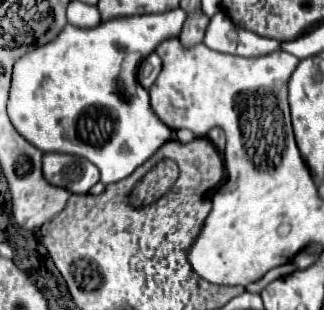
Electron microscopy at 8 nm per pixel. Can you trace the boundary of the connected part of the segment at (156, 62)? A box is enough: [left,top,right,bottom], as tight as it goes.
[138,53,160,89]

